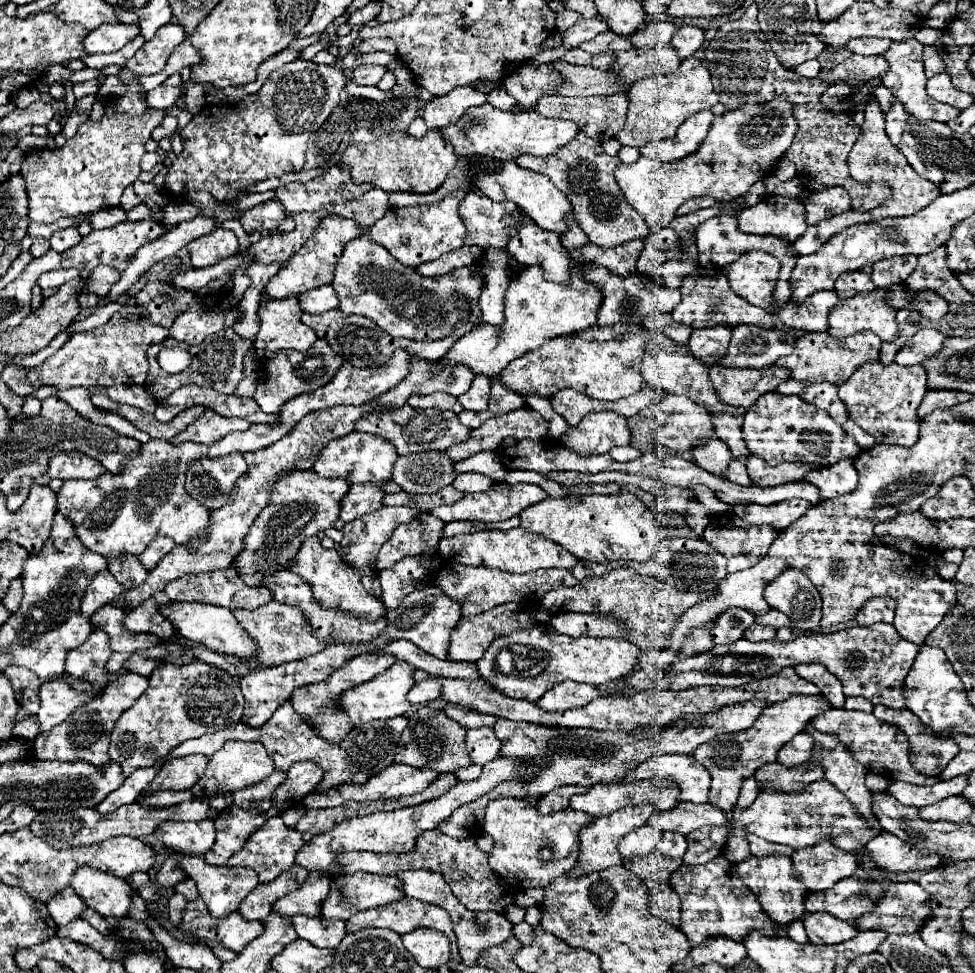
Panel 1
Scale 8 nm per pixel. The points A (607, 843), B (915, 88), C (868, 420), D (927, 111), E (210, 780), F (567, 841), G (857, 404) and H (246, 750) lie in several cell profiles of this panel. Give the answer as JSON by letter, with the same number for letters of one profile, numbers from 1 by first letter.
{"A":1,"B":2,"C":3,"D":2,"E":4,"F":5,"G":3,"H":4}

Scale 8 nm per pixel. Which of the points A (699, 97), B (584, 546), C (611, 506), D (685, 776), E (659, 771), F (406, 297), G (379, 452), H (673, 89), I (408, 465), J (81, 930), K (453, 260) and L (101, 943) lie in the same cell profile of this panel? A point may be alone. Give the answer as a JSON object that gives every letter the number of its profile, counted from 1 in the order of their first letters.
{"A":1,"B":2,"C":2,"D":3,"E":3,"F":4,"G":5,"H":1,"I":6,"J":7,"K":8,"L":7}

